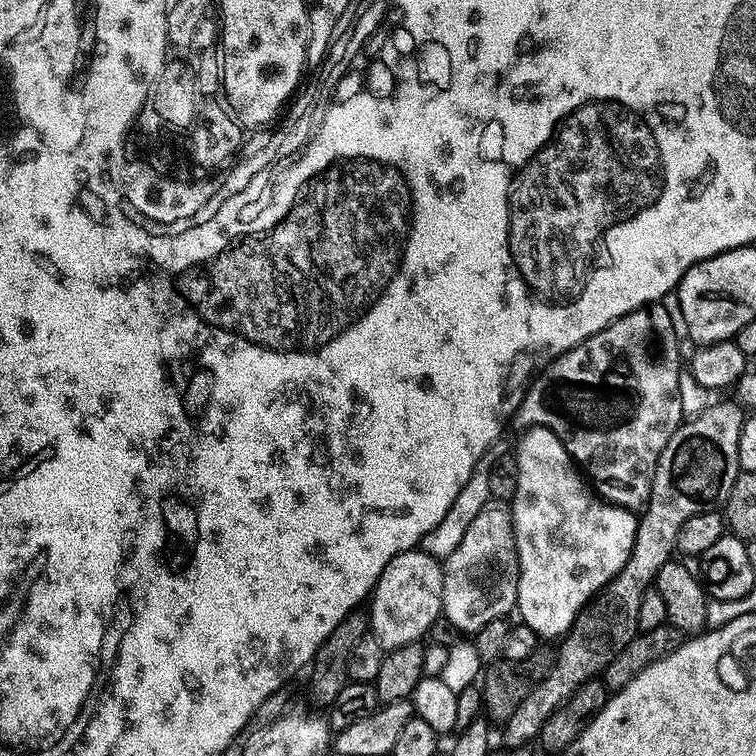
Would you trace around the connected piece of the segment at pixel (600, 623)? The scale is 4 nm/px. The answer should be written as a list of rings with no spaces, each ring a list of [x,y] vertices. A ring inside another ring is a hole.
[[[709,403],[708,408],[698,415],[685,419],[680,428],[666,442],[666,450],[658,458],[658,466],[653,472],[652,489],[649,500],[639,513],[636,521],[636,537],[634,546],[630,550],[630,558],[626,558],[626,566],[618,570],[618,574],[610,583],[596,593],[588,605],[576,615],[570,630],[559,641],[560,649],[555,649],[551,670],[528,691],[526,698],[518,702],[518,710],[510,714],[508,720],[503,721],[504,744],[508,748],[520,748],[537,739],[543,724],[550,720],[553,714],[563,708],[571,698],[572,693],[578,691],[588,680],[597,679],[622,650],[626,650],[628,643],[638,635],[638,606],[642,606],[642,594],[653,587],[658,570],[670,559],[673,559],[678,542],[678,530],[682,530],[686,518],[694,514],[702,514],[719,509],[728,500],[734,482],[742,471],[739,462],[739,436],[746,419],[746,412],[739,403],[716,404]]]

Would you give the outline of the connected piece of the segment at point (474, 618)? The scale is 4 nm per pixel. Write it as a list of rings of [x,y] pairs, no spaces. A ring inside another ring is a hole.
[[[489,503],[470,522],[470,530],[466,530],[454,554],[442,561],[442,567],[442,615],[456,627],[457,633],[474,634],[486,622],[505,619],[507,612],[516,608],[516,577],[520,574],[511,511],[503,503]]]

